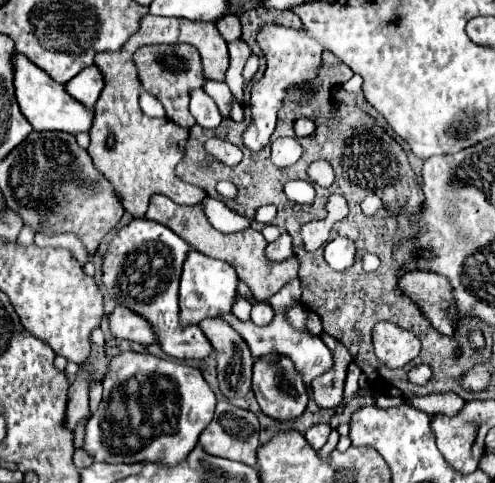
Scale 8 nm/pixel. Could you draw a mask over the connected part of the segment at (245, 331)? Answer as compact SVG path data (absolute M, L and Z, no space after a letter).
M297 278L290 281L270 298L269 303L271 303L271 306L274 308L275 316L274 320L268 324L268 328L266 328L266 326L256 326L252 320L242 322L242 320L238 320L234 314L224 314L222 318L228 318L228 320L232 322L232 326L240 332L240 336L242 336L242 338L246 340L246 344L250 346L250 352L252 352L252 356L254 356L256 360L262 358L262 356L268 356L268 354L278 354L278 356L290 358L292 364L294 364L294 368L296 368L296 372L300 372L306 388L310 390L312 380L314 380L316 376L324 374L324 370L330 370L330 368L332 368L332 354L330 354L330 350L326 348L326 344L320 340L320 336L314 336L314 334L310 334L308 330L296 330L296 328L288 322L288 318L286 318L286 308L290 308L290 306L294 306L299 302L301 292L301 283Z

